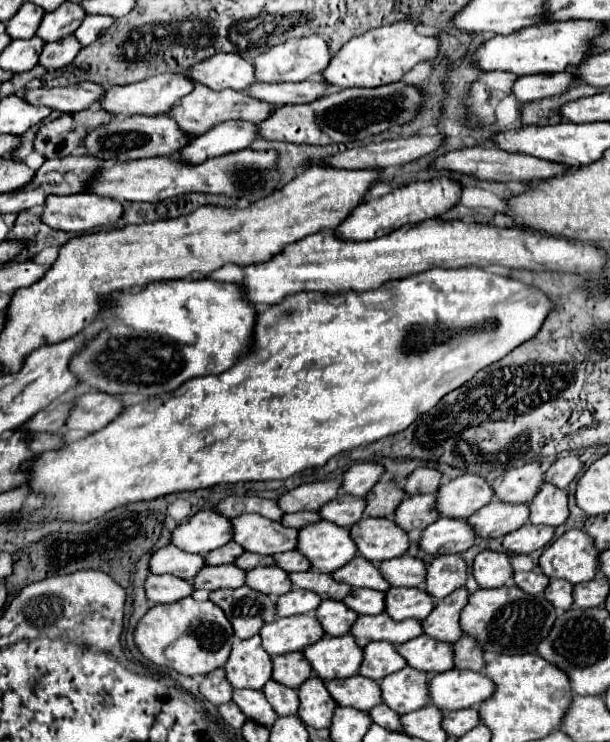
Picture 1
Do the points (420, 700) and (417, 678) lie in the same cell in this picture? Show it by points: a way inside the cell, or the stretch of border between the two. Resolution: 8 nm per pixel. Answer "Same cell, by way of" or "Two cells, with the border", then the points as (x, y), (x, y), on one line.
Same cell, by way of (420, 689)

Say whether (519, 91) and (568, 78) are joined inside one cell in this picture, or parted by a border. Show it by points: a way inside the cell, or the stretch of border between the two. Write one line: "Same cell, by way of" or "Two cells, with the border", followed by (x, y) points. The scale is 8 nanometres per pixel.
Same cell, by way of (537, 93)

